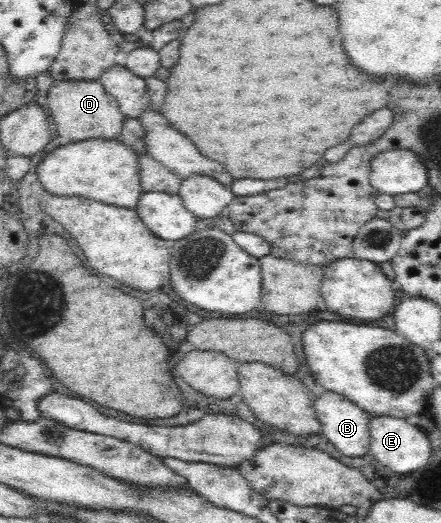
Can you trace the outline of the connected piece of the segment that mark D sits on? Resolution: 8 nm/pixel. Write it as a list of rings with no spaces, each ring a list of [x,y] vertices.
[[[67,81],[55,83],[48,91],[47,113],[57,126],[61,144],[91,139],[121,140],[121,129],[126,116],[120,111],[117,100],[97,81]]]

